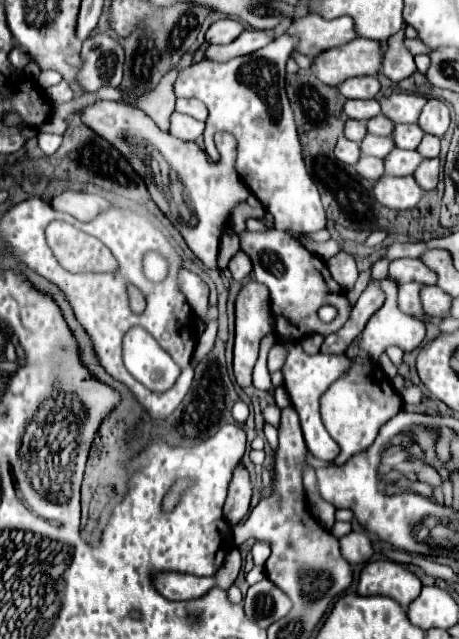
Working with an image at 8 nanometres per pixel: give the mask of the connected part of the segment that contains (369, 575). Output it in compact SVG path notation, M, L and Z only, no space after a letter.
M374 560L366 564L358 582L360 596L388 596L398 600L398 604L404 608L418 598L420 588L420 580L392 560Z

